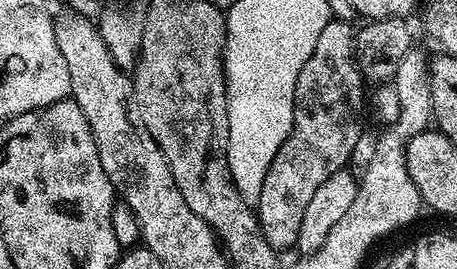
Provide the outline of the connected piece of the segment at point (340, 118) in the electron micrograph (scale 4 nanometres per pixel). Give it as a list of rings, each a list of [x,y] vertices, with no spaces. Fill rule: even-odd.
[[[333,19],[326,23],[326,27],[322,27],[322,35],[318,35],[318,43],[314,47],[314,55],[310,55],[310,59],[306,59],[306,67],[302,67],[302,75],[298,75],[298,83],[294,91],[294,123],[290,135],[286,139],[286,143],[282,143],[282,147],[278,151],[278,155],[274,155],[274,163],[270,163],[270,171],[266,173],[266,183],[262,183],[262,195],[254,206],[256,217],[260,220],[260,230],[262,235],[266,235],[266,243],[270,243],[270,247],[274,247],[278,251],[284,249],[292,249],[298,239],[298,231],[302,222],[302,215],[305,214],[306,207],[309,206],[310,199],[313,198],[314,191],[318,187],[322,187],[326,183],[326,179],[330,175],[334,175],[339,169],[345,168],[352,160],[352,152],[354,145],[358,141],[359,133],[362,128],[360,117],[356,114],[356,109],[352,105],[360,105],[365,103],[363,85],[366,85],[366,78],[362,72],[361,66],[356,64],[356,34],[353,26],[348,26],[349,22],[344,19]]]

